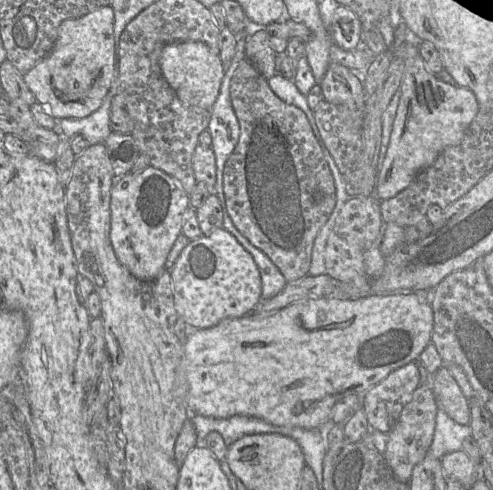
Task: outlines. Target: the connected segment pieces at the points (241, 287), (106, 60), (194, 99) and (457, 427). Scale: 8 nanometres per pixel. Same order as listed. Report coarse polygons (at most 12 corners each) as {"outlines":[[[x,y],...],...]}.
{"outlines":[[[223,227],[170,270],[174,305],[198,329],[262,301],[252,255]],[[114,10],[63,21],[23,76],[55,119],[102,105],[115,67]],[[201,41],[163,47],[164,78],[185,105],[212,109],[225,74]],[[438,407],[429,453],[440,460],[472,436]]]}

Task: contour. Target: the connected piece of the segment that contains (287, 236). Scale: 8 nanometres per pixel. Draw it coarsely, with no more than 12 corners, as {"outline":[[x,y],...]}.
{"outline":[[246,57],[228,214],[287,283],[336,205],[305,112]]}

